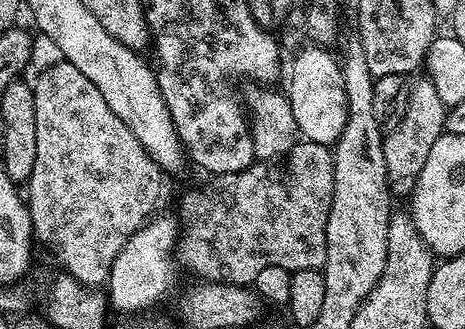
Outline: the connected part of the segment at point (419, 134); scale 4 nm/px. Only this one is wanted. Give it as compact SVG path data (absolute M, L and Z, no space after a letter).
M427 79L414 80L410 91L409 105L405 114L394 129L384 134L381 146L383 159L387 159L387 175L389 188L394 194L412 194L415 183L419 179L419 171L423 171L423 163L427 163L427 155L435 139L445 132L445 115L447 107L443 99L439 99L439 91L435 91L435 83Z

